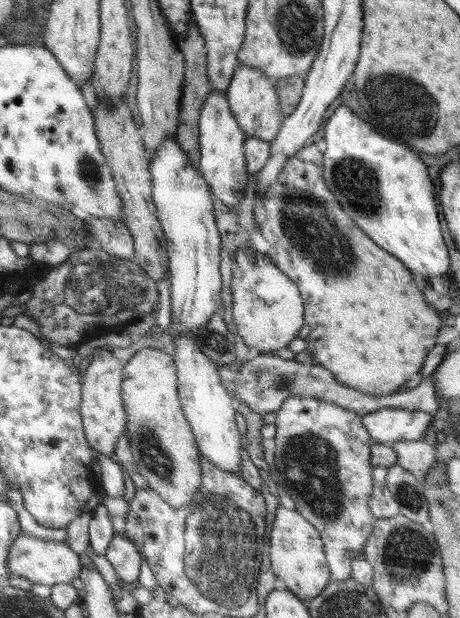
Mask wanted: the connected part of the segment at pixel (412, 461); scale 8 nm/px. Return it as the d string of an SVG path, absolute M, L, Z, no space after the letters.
M424 440L399 441L390 443L389 446L396 451L396 465L409 471L420 482L429 473L431 465L437 461L435 449Z

